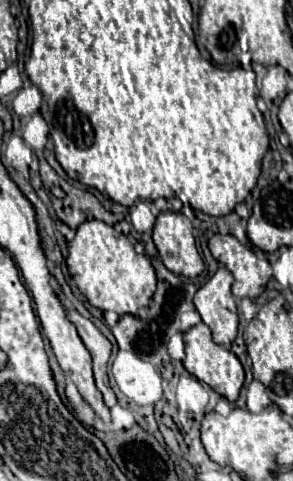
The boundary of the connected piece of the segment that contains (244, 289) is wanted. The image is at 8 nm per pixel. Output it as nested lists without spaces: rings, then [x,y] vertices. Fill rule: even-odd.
[[[214,234],[208,240],[208,248],[212,256],[232,272],[232,294],[236,298],[256,298],[264,292],[268,280],[272,278],[272,266],[266,258],[258,258],[232,234]]]

